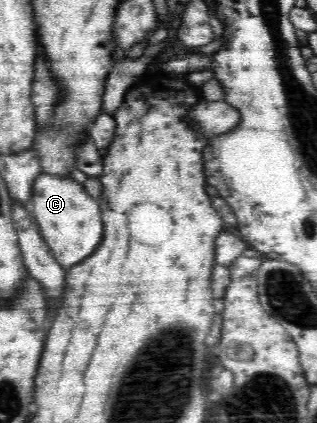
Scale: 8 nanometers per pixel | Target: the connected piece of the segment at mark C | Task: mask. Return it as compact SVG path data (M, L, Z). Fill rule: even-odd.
M40 172L33 184L29 207L42 239L60 266L69 269L97 250L104 240L104 224L98 199L71 177L45 176Z

